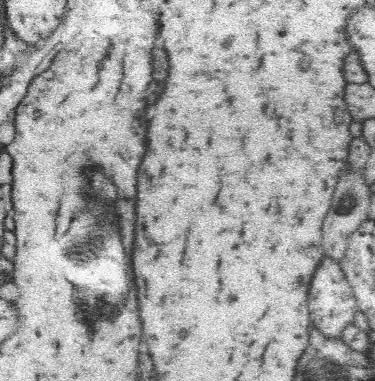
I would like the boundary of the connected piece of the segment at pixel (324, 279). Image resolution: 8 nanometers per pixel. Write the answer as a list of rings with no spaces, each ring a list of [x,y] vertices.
[[[326,257],[320,261],[320,265],[312,277],[308,299],[310,299],[310,317],[312,317],[316,328],[322,329],[322,331],[331,328],[336,335],[344,329],[344,325],[352,322],[354,313],[359,311],[356,307],[355,294],[352,293],[352,287],[349,285],[348,278],[340,265],[340,260],[337,258]]]

